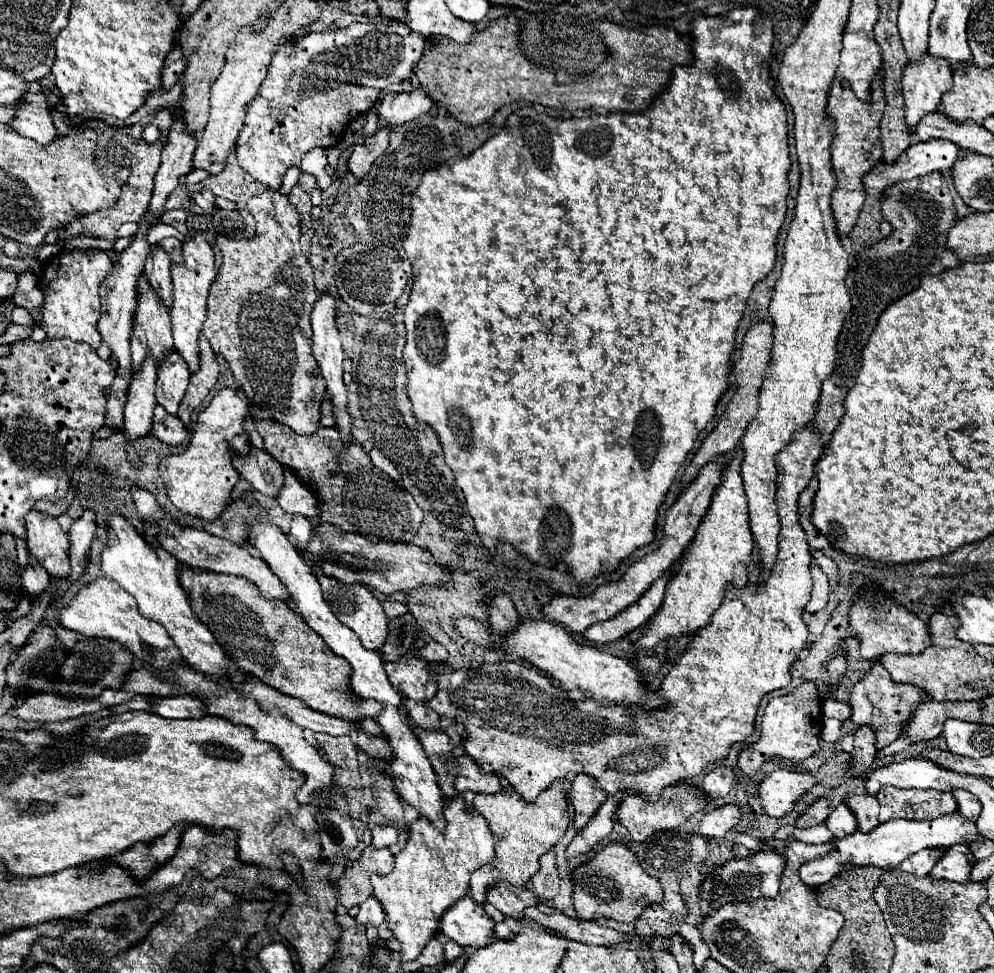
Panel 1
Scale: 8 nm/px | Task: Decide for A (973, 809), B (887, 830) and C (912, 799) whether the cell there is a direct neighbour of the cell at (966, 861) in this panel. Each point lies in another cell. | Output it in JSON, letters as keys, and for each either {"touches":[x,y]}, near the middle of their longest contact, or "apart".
{"A":"apart","B":{"touches":[956,844]},"C":"apart"}

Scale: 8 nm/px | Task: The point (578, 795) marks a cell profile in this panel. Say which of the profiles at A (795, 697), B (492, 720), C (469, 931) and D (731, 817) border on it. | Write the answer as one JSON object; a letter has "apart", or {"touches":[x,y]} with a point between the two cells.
{"A":"apart","B":{"touches":[593,780]},"C":"apart","D":"apart"}

